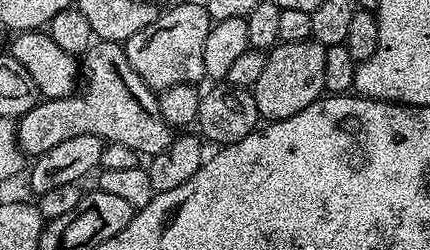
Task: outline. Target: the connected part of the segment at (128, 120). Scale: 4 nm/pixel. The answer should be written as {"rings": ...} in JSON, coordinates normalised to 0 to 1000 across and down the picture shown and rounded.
{"rings":[[[221,160],[188,232],[195,332],[153,388],[91,400],[74,444],[40,472],[42,584],[77,636],[121,604],[177,540],[223,540],[240,572],[288,572],[333,632],[381,604],[407,556],[400,508],[372,460],[367,372],[307,284],[291,192],[272,164]]]}

